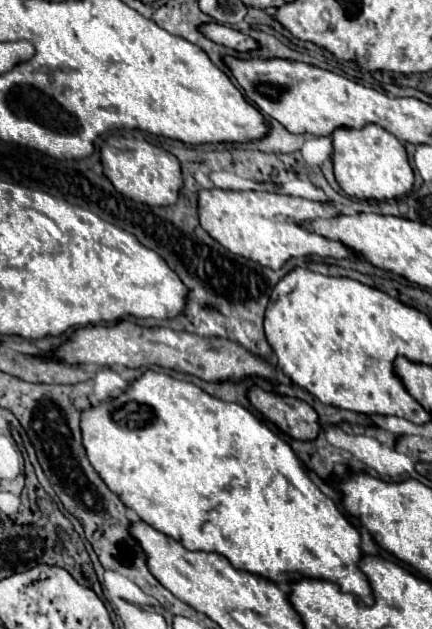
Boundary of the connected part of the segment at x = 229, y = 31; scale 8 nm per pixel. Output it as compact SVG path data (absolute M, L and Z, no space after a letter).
M216 21L202 23L202 25L198 27L198 31L200 31L206 39L210 39L210 41L214 41L214 43L220 43L220 45L224 45L224 47L230 47L230 49L234 49L234 51L238 51L238 53L248 53L248 51L260 47L258 41L254 41L252 37L248 37L248 35L244 35L244 33L232 29L232 27L220 25L220 23L216 23Z

